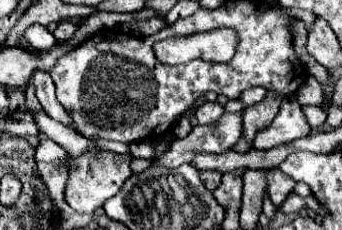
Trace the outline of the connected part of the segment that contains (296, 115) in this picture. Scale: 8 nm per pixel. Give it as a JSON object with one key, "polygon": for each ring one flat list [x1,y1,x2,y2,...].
{"polygon":[[288,97,288,99,282,99,280,111,278,111,276,119,272,121,272,125,266,131,262,131,260,135,256,135,254,149,272,149,276,145,290,143,290,141,306,137,310,133,312,133,312,129,306,121,306,115,304,115,300,103,296,101,296,97]]}

